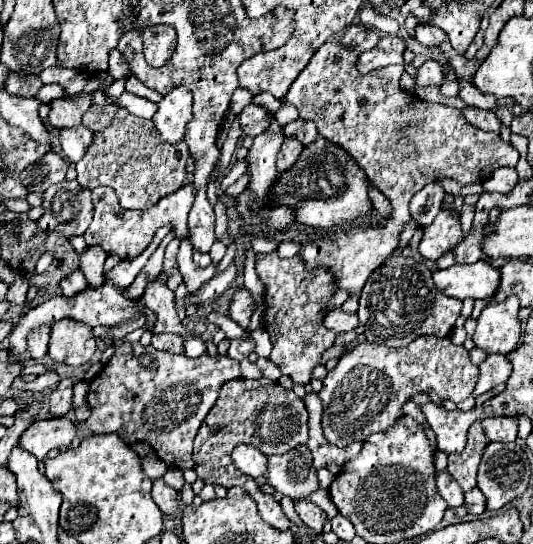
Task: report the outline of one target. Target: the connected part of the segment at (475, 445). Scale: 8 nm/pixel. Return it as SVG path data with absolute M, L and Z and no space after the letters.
M475 422L475 426L471 426L471 430L469 430L469 440L467 440L465 450L455 456L449 456L447 472L453 474L453 478L463 486L465 492L469 492L477 486L477 480L475 480L477 466L481 462L481 454L487 444L489 444L489 440L481 428L481 422Z

